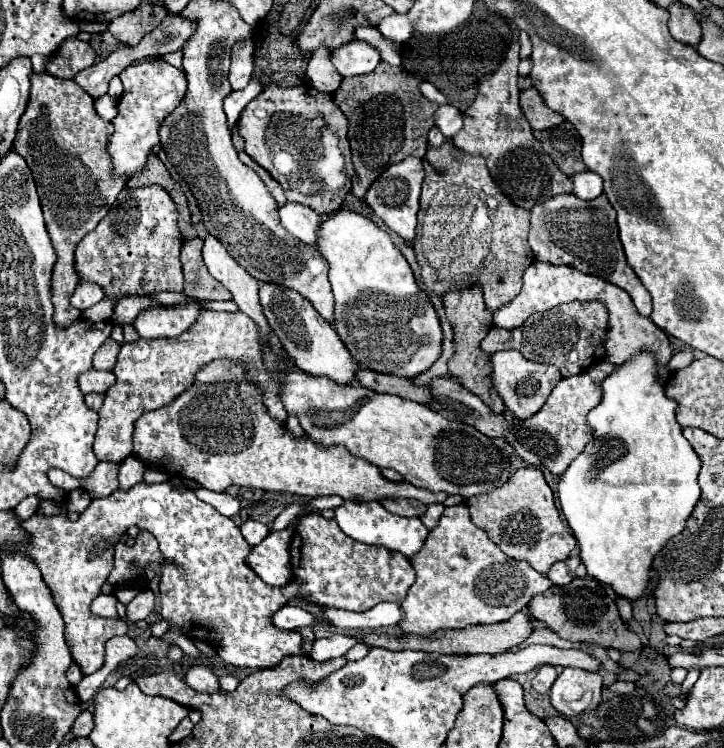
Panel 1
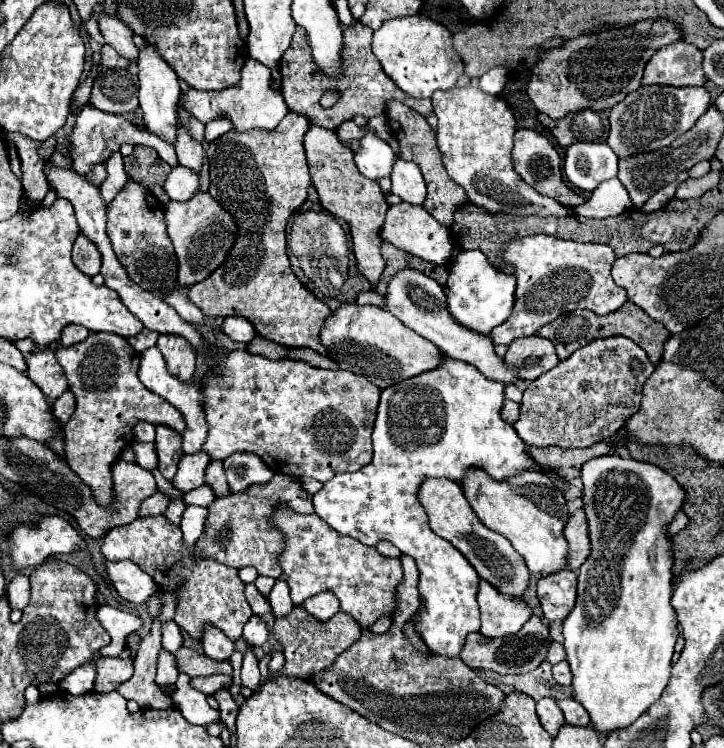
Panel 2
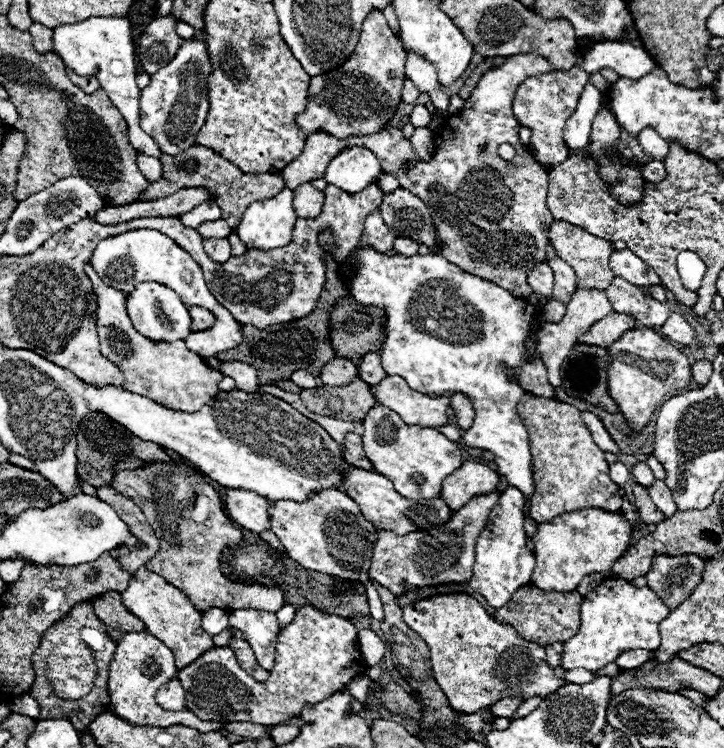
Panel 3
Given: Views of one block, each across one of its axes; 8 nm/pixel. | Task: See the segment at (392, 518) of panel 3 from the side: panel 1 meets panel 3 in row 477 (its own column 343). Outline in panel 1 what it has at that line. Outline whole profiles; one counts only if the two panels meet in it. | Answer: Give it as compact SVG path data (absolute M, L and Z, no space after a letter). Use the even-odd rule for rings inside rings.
M266 282L260 286L260 304L264 308L264 314L270 322L270 326L274 328L276 336L280 338L284 350L296 360L298 368L302 368L304 372L314 374L314 376L328 376L328 378L336 380L338 384L356 382L354 370L358 364L352 360L350 352L338 338L332 324L324 322L324 318L320 318L320 314L316 314L314 306L304 296L296 294L296 290L292 290L292 288Z

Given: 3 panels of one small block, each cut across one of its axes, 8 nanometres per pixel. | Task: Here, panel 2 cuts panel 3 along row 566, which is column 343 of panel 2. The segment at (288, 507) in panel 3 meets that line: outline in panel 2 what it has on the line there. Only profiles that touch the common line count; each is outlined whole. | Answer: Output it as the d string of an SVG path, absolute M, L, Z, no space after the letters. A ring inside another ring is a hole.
M350 302L342 304L324 324L320 338L328 348L328 356L342 370L362 374L380 388L388 388L416 374L434 370L442 362L442 352L432 342L406 328L396 316L378 306L358 306Z

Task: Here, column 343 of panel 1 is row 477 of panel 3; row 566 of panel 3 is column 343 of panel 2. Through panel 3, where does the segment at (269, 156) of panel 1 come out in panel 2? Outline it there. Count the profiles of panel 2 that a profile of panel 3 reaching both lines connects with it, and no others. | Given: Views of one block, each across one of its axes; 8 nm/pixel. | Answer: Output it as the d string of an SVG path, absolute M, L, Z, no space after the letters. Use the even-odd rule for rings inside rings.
M310 126L310 130L304 136L304 148L306 148L310 176L314 180L318 196L320 196L320 204L332 216L348 222L350 236L352 236L352 250L356 256L356 268L370 282L370 286L374 290L378 286L380 274L384 270L384 258L380 254L378 230L380 230L386 210L388 210L388 204L380 192L380 186L376 182L370 182L356 170L350 150L338 142L336 132L320 128L320 126Z

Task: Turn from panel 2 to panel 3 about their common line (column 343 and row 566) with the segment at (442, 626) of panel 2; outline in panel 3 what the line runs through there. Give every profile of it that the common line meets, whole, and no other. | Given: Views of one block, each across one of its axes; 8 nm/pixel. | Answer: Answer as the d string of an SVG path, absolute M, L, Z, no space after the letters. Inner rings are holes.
M508 486L500 496L498 504L494 506L494 510L490 512L486 528L480 532L480 538L476 542L476 564L470 586L478 594L482 594L494 608L500 608L504 602L508 602L516 588L526 586L536 566L534 552L526 546L522 508L524 508L522 492L514 486Z

